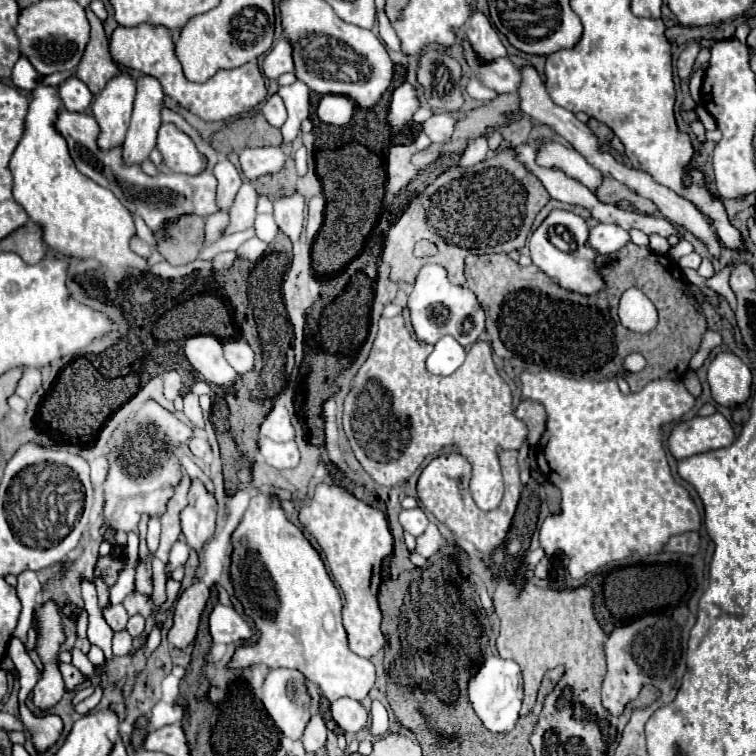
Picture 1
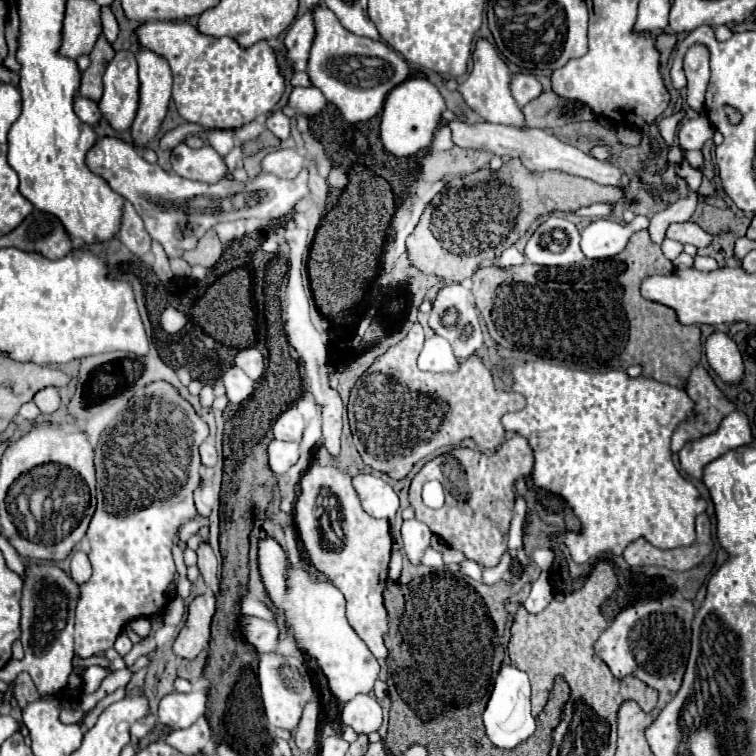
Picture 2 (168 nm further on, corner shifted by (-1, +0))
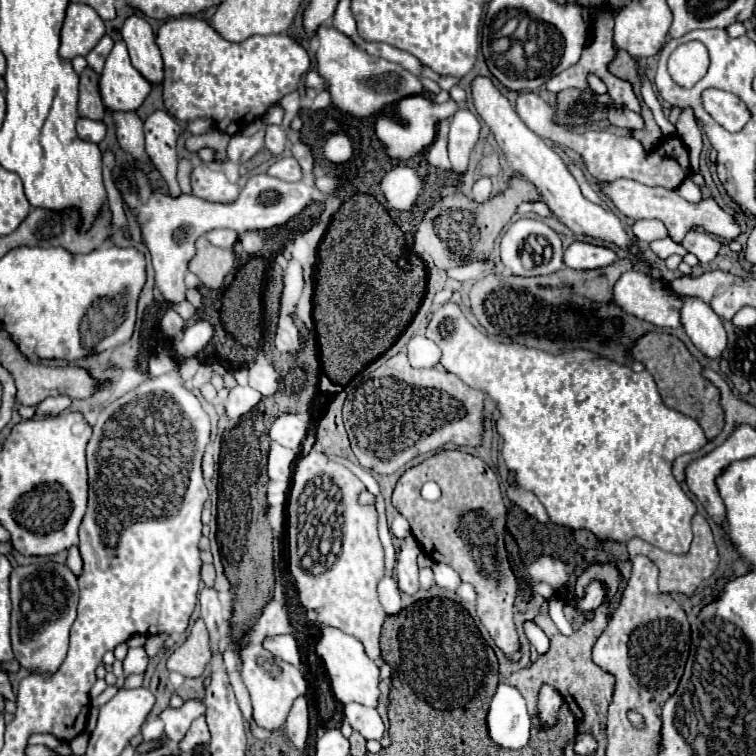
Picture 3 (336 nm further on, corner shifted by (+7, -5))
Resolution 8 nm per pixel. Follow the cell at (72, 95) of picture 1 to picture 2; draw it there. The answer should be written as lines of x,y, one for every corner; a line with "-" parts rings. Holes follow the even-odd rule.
74,96
74,112
82,122
86,122
90,126
94,126
102,118
102,114
98,110
98,104
94,100
82,98
82,96

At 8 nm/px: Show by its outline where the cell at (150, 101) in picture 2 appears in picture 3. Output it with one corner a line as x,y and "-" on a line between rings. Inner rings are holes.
130,15
122,27
122,39
128,45
132,65
150,83
162,83
164,65
150,23
140,15

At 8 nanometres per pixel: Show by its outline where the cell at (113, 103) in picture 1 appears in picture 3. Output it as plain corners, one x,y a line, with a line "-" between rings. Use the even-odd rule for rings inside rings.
122,39
116,41
100,77
100,95
106,109
112,107
112,111
136,111
150,91
152,83
144,79
136,67
132,67
126,43

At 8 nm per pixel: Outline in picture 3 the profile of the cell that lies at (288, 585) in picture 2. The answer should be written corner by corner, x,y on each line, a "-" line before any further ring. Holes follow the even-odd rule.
322,627
320,629
320,637
316,643
316,653
322,659
326,671
330,673
330,683
332,683
332,691
336,695
336,699
340,703
362,703
366,707
378,707
378,699
380,699
380,669
378,665
366,655
364,645
356,639
350,637
338,629
332,627

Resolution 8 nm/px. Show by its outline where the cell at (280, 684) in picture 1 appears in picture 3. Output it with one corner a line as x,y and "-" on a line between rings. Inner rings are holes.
270,599
266,603
264,611
244,631
244,635
240,639
238,655
240,655
240,661
242,661
242,679
244,679
244,685
248,687
250,697
252,697
254,721
260,727
270,729
270,731
282,727
282,723
288,717
288,711
290,711
294,699
306,693
306,681
304,681
302,673
296,667
276,659
270,651
264,653
264,647
262,647
262,641
266,637
270,637
270,635
286,635
290,631
292,631
292,627
290,627
290,621
288,621
288,613
282,609
282,605
276,599

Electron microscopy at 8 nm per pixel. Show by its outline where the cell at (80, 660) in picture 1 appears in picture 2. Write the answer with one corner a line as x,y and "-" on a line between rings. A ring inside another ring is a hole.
88,666
86,668
86,672
84,672
84,682
82,682
82,692
86,692
86,694
92,694
92,692
96,692
96,688
100,686
100,682
102,682
102,678
104,676
108,676
108,670
104,670
104,668
100,668
100,666

